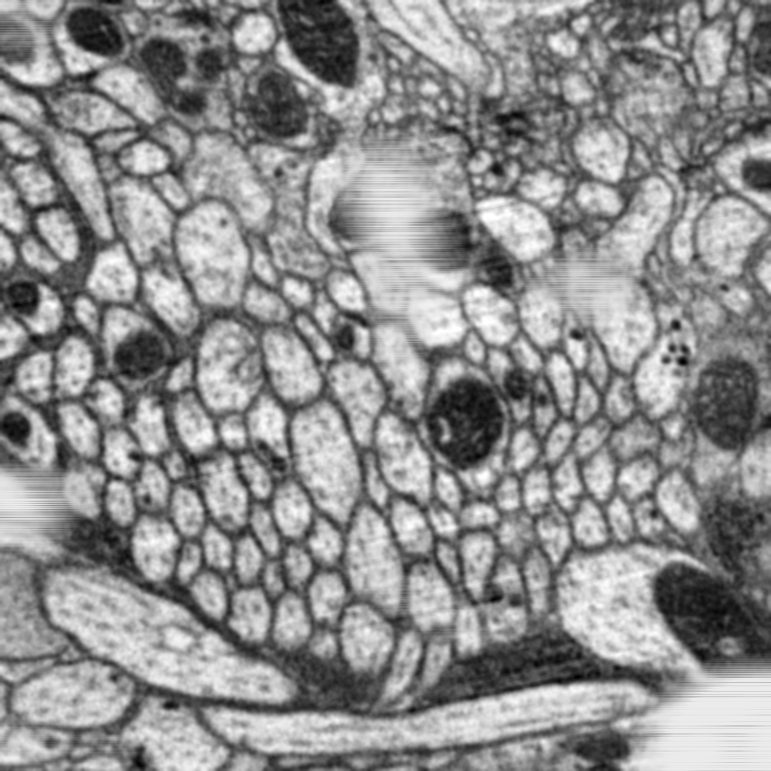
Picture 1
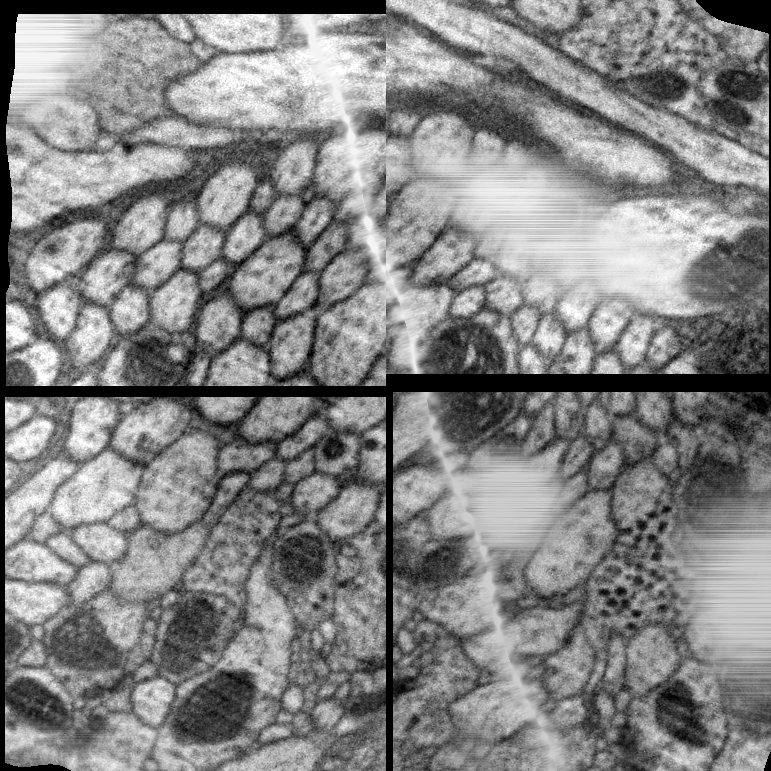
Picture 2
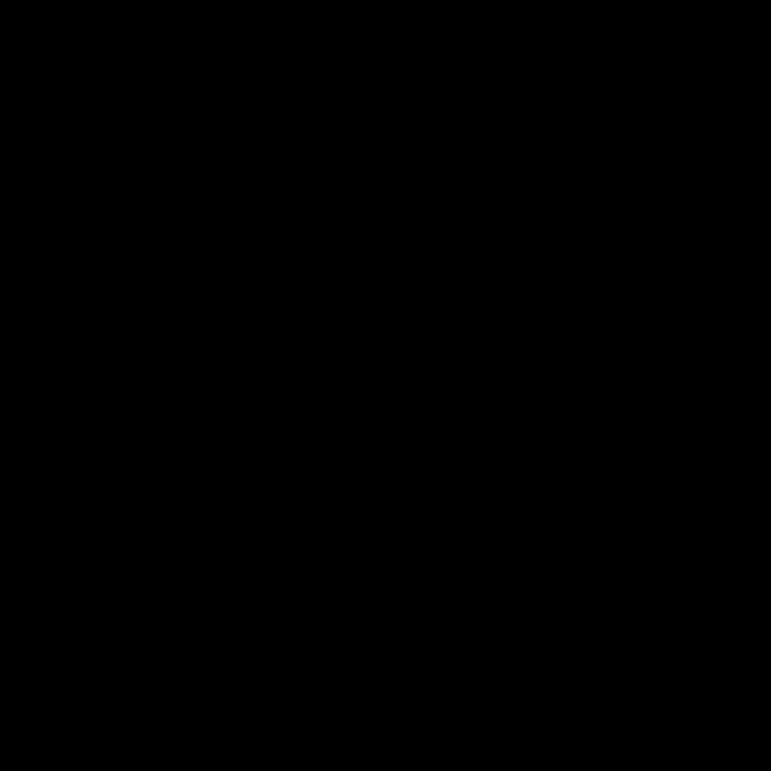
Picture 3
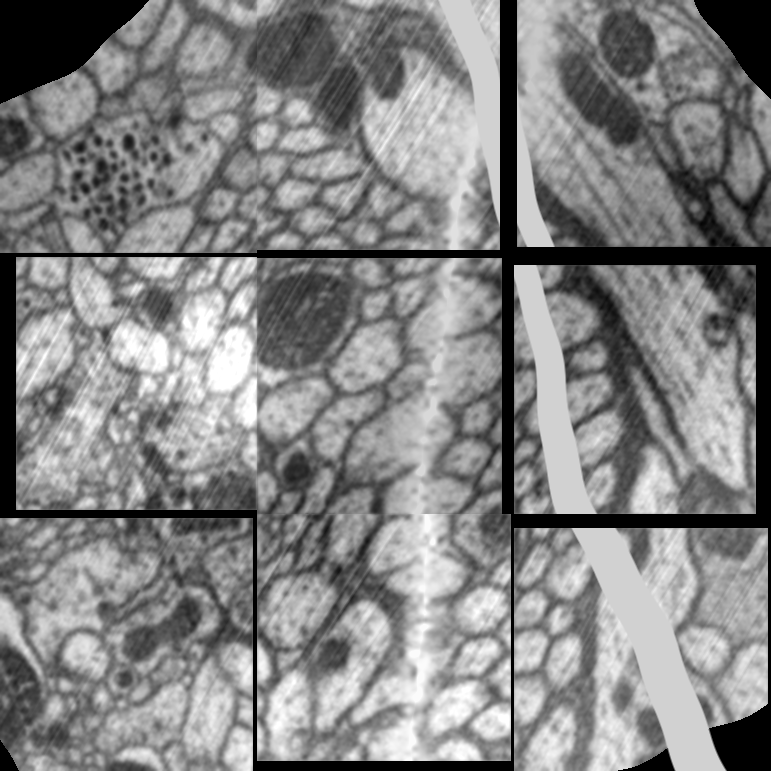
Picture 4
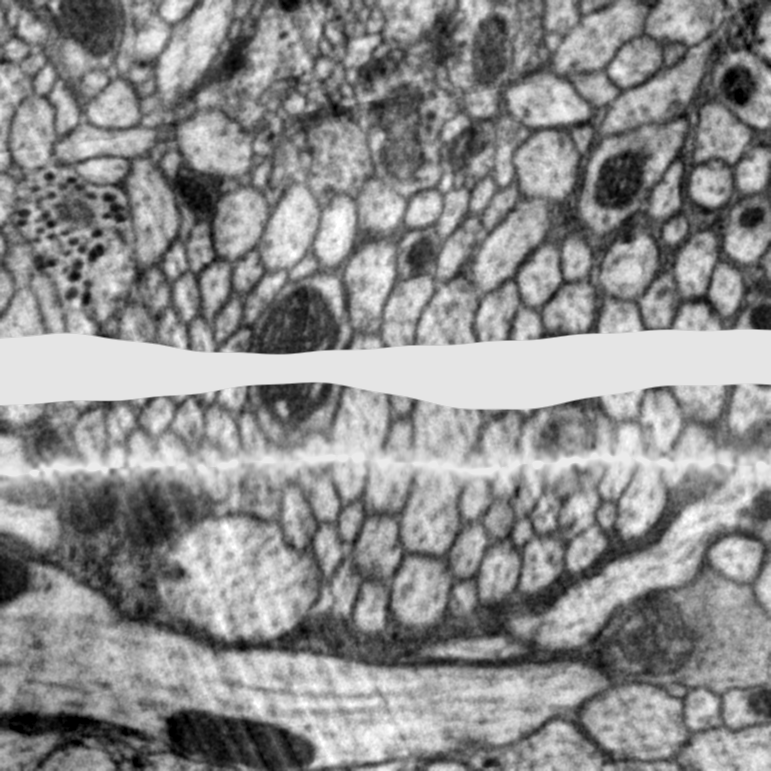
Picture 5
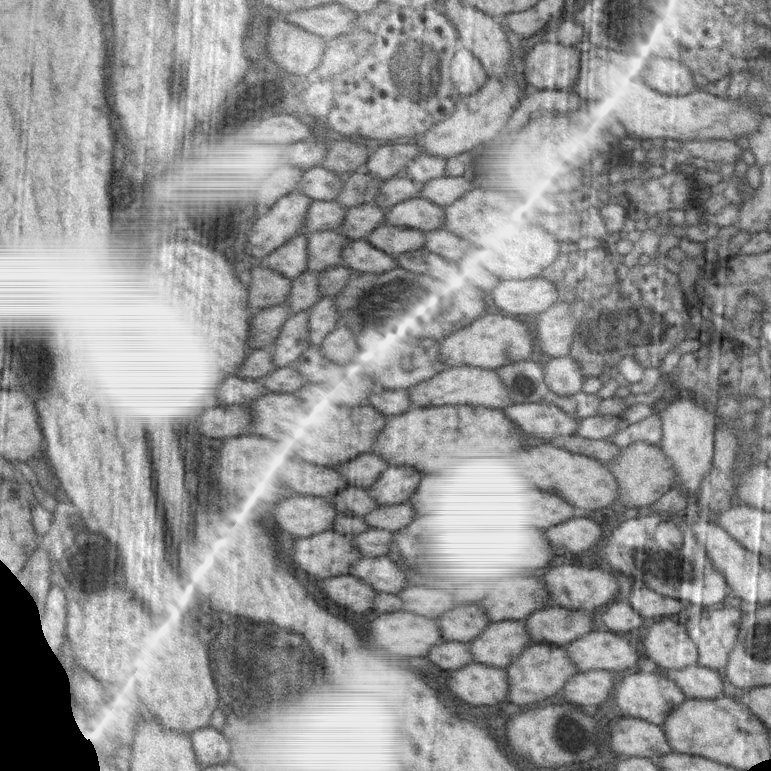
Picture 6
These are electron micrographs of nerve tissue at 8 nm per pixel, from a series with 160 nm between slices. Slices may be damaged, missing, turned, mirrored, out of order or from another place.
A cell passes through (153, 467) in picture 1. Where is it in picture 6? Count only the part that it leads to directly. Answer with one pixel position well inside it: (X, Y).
(463, 622)

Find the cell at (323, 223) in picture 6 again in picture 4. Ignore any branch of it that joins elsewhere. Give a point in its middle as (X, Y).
(289, 194)

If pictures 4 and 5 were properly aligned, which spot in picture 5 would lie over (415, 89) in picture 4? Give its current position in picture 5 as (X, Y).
(181, 602)

